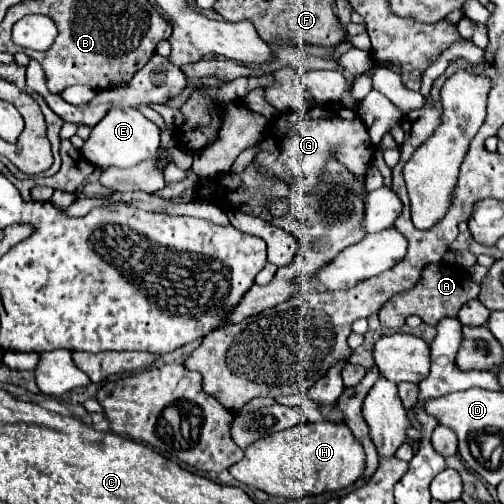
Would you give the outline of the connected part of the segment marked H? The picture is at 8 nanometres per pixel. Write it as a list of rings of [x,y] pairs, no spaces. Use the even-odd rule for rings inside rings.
[[[304,421],[302,425],[258,439],[244,451],[244,459],[232,465],[228,471],[236,481],[256,487],[268,495],[300,499],[354,485],[364,471],[364,449],[344,423]]]

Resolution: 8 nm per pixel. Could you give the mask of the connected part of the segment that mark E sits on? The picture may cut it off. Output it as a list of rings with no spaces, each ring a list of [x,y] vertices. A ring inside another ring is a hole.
[[[112,107],[104,119],[94,125],[90,139],[82,147],[82,155],[94,167],[134,167],[140,161],[148,161],[156,157],[156,149],[161,145],[161,130],[149,119],[145,118],[138,109],[120,109]]]

